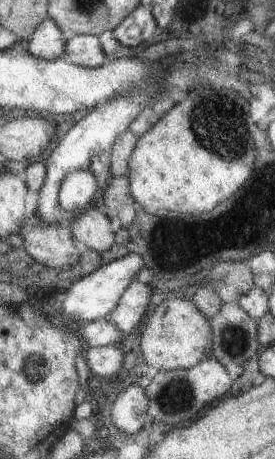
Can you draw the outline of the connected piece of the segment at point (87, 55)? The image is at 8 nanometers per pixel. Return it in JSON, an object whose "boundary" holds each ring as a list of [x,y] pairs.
{"boundary":[[[76,34],[65,41],[61,58],[77,66],[93,68],[102,64],[105,56],[100,49],[98,36]]]}

